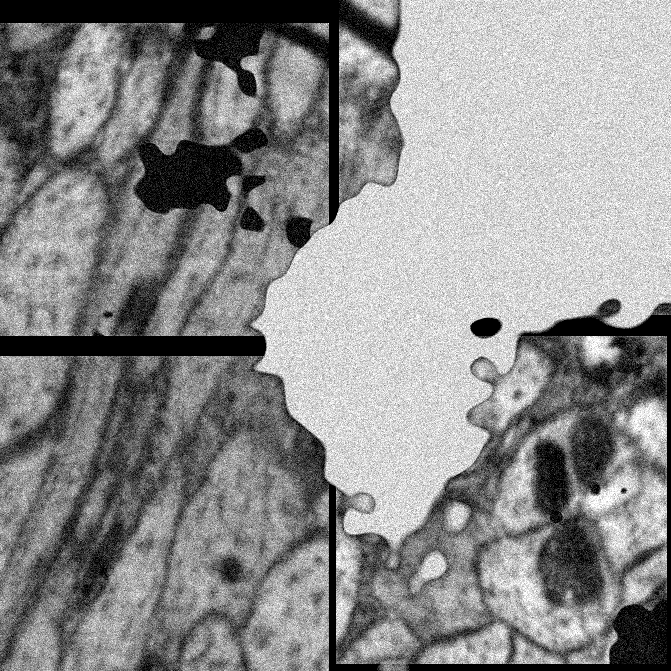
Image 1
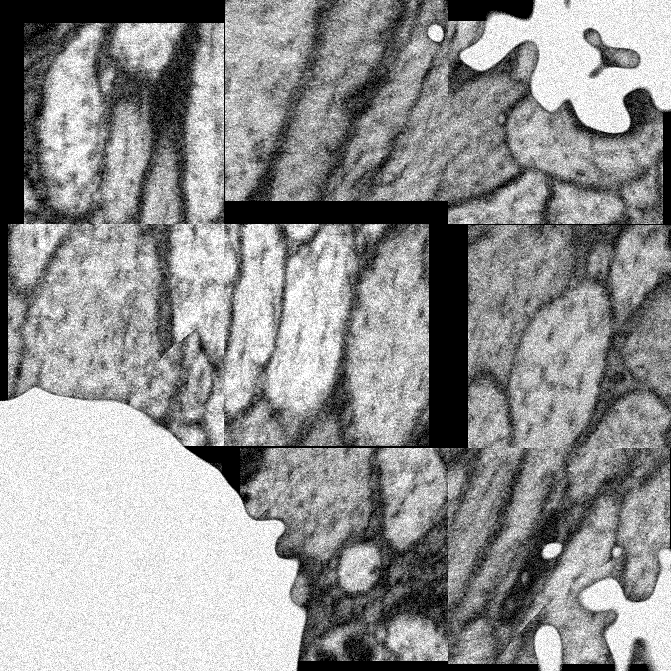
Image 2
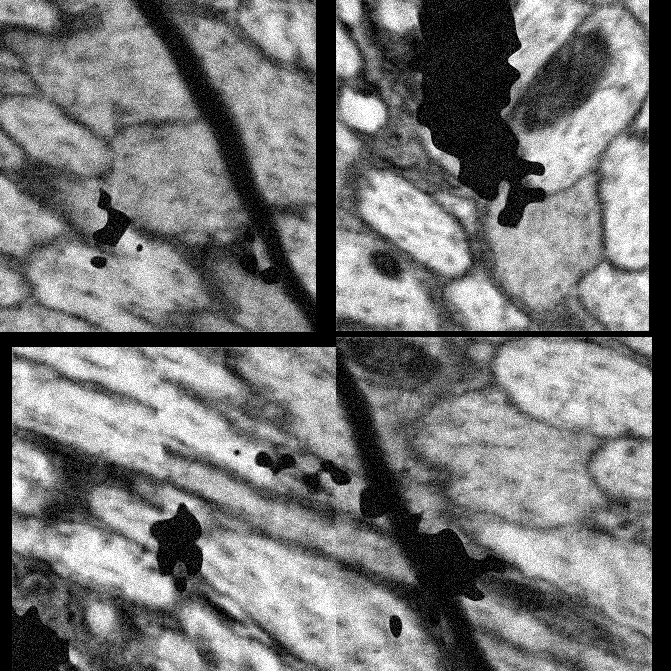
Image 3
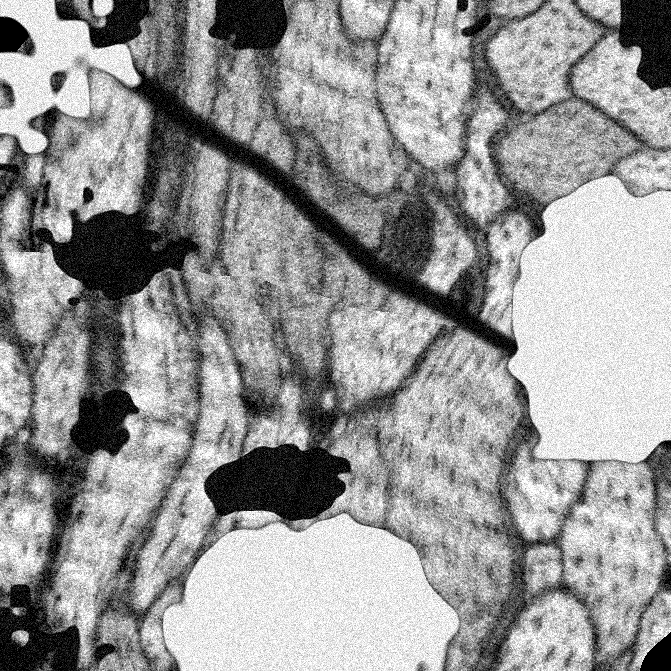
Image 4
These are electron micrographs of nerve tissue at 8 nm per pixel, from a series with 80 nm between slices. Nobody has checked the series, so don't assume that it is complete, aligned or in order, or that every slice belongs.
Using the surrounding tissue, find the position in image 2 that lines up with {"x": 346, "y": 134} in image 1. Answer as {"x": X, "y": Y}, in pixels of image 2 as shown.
{"x": 281, "y": 427}

